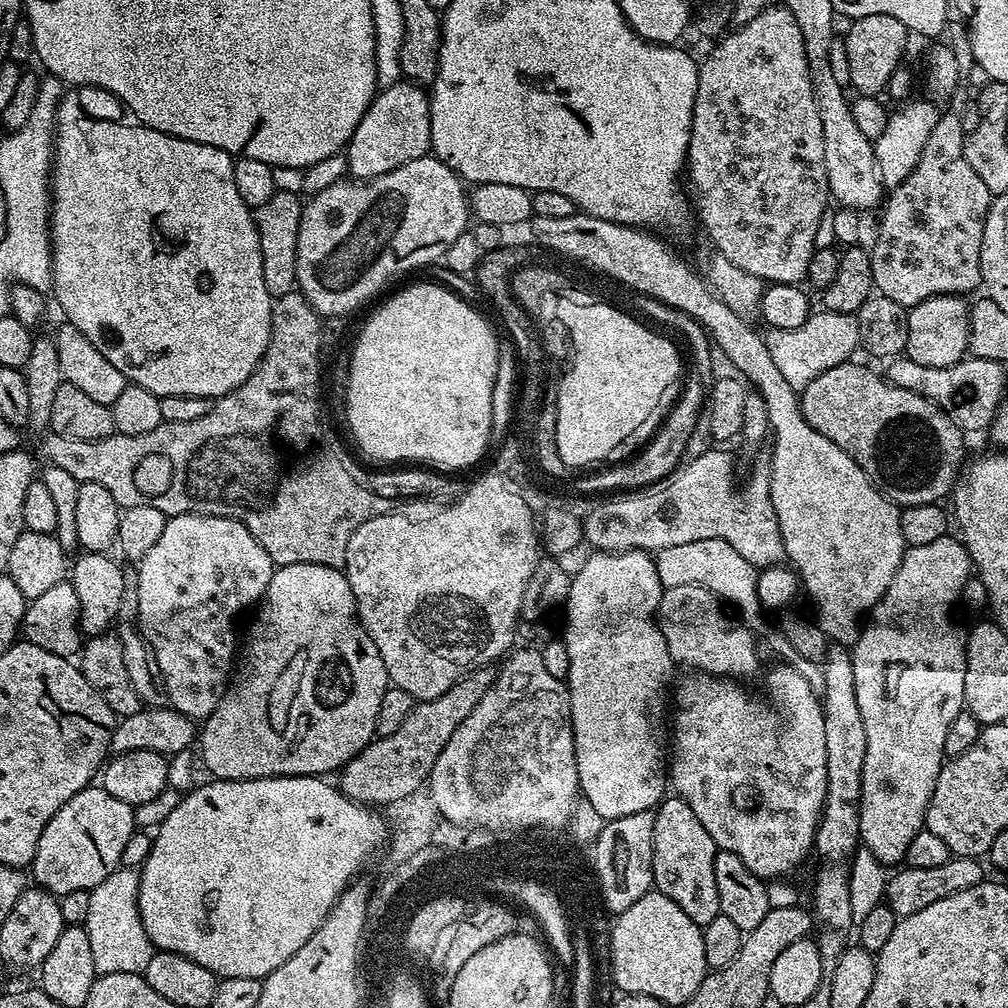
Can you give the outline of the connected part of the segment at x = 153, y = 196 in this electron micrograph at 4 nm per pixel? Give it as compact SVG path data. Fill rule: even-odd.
M65 94L60 99L60 105L56 107L56 139L52 149L52 174L50 177L50 247L52 249L50 288L51 291L56 291L56 300L60 303L61 310L64 311L63 319L67 323L73 324L78 330L82 330L82 334L86 334L86 338L90 338L90 342L96 344L96 349L106 358L110 358L110 363L113 366L118 366L118 370L122 370L127 383L142 386L146 390L150 390L150 394L158 397L197 396L215 401L219 397L230 394L230 390L242 386L242 382L246 382L246 378L250 378L250 374L264 356L268 339L272 333L272 302L274 298L266 290L266 282L262 278L262 246L258 246L258 230L256 229L254 212L253 209L246 206L246 202L242 202L242 198L238 195L238 189L234 186L234 160L228 153L214 146L206 146L202 142L190 142L186 138L178 138L153 128L146 128L139 122L131 123L119 124L116 120L95 120L92 116L80 116L80 100L72 94ZM108 332L112 332L112 336L116 340L104 340L107 338Z

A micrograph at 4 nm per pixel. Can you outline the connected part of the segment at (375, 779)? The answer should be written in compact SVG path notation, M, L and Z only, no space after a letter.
M485 666L466 674L446 694L433 700L421 700L410 710L410 715L394 734L373 739L372 743L359 752L350 762L339 769L338 787L347 800L361 806L393 806L400 798L411 794L414 790L427 785L429 776L434 771L434 762L438 762L438 754L442 754L442 746L450 742L450 734L458 730L458 726L466 718L470 718L470 710L482 702L482 694L490 690L496 680L497 669Z

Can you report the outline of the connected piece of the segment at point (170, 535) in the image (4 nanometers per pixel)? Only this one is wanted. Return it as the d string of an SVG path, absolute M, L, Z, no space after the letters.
M191 512L168 517L162 538L154 542L146 558L138 561L137 568L140 569L134 572L138 590L136 623L154 650L154 658L158 658L167 703L193 722L203 722L214 706L218 706L230 683L230 669L238 652L236 619L243 614L244 608L252 603L255 605L268 589L274 571L270 554L262 550L258 538L254 538L242 522L225 516L201 516L198 512Z

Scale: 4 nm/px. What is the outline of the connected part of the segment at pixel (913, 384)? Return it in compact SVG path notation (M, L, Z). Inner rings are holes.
M969 355L954 366L921 366L918 362L907 358L892 358L887 361L887 364L888 383L902 386L902 390L910 390L934 402L965 434L983 433L991 424L992 419L996 416L997 408L1005 399L1005 365L999 360L987 360Z

